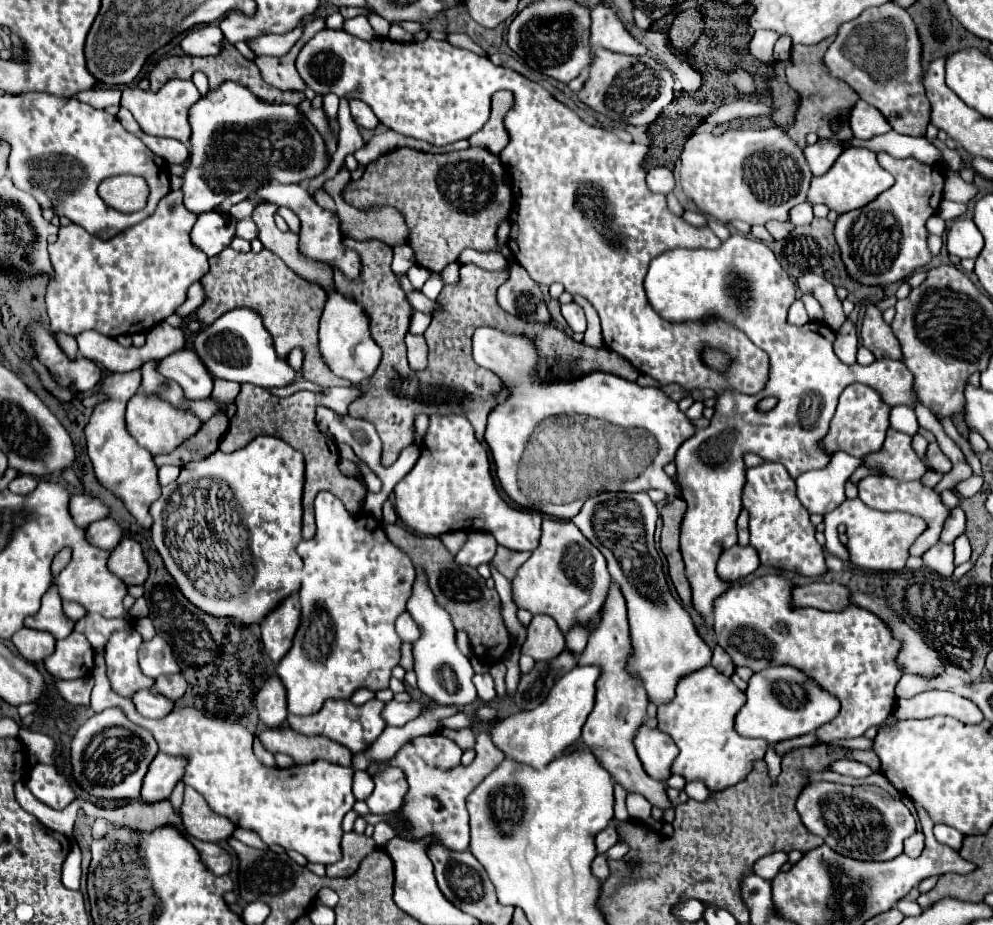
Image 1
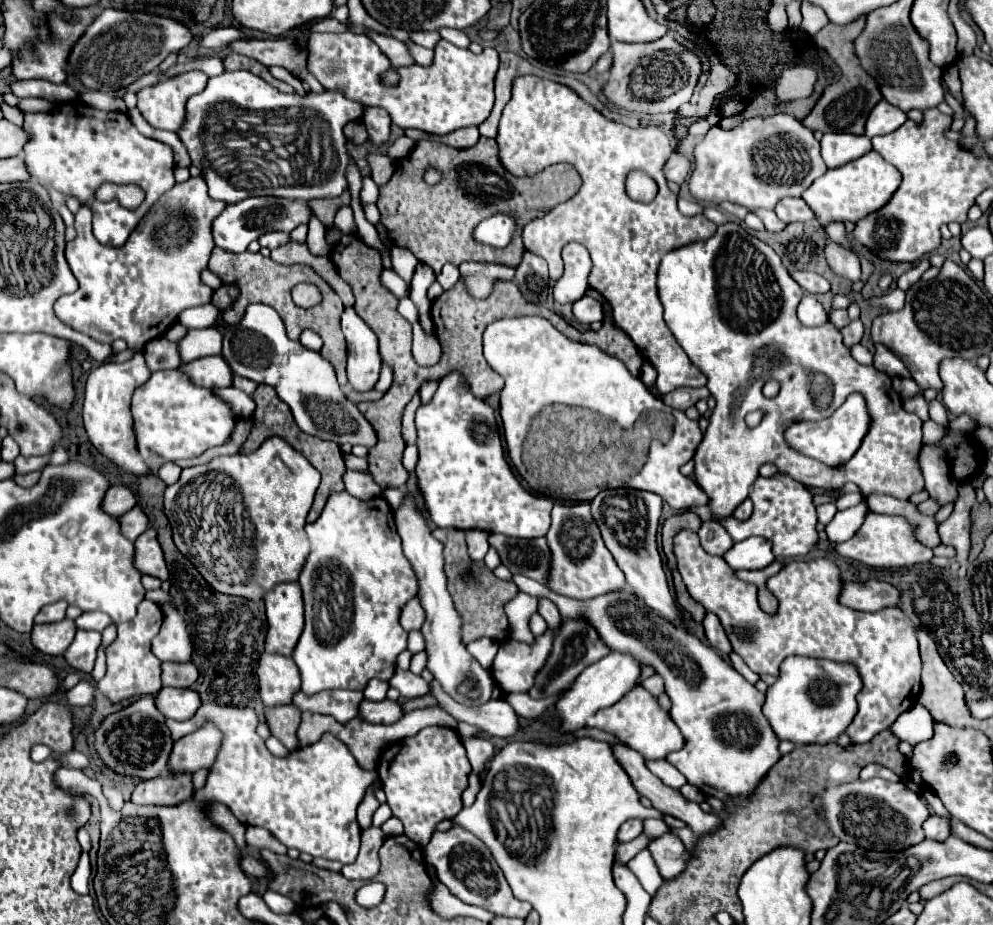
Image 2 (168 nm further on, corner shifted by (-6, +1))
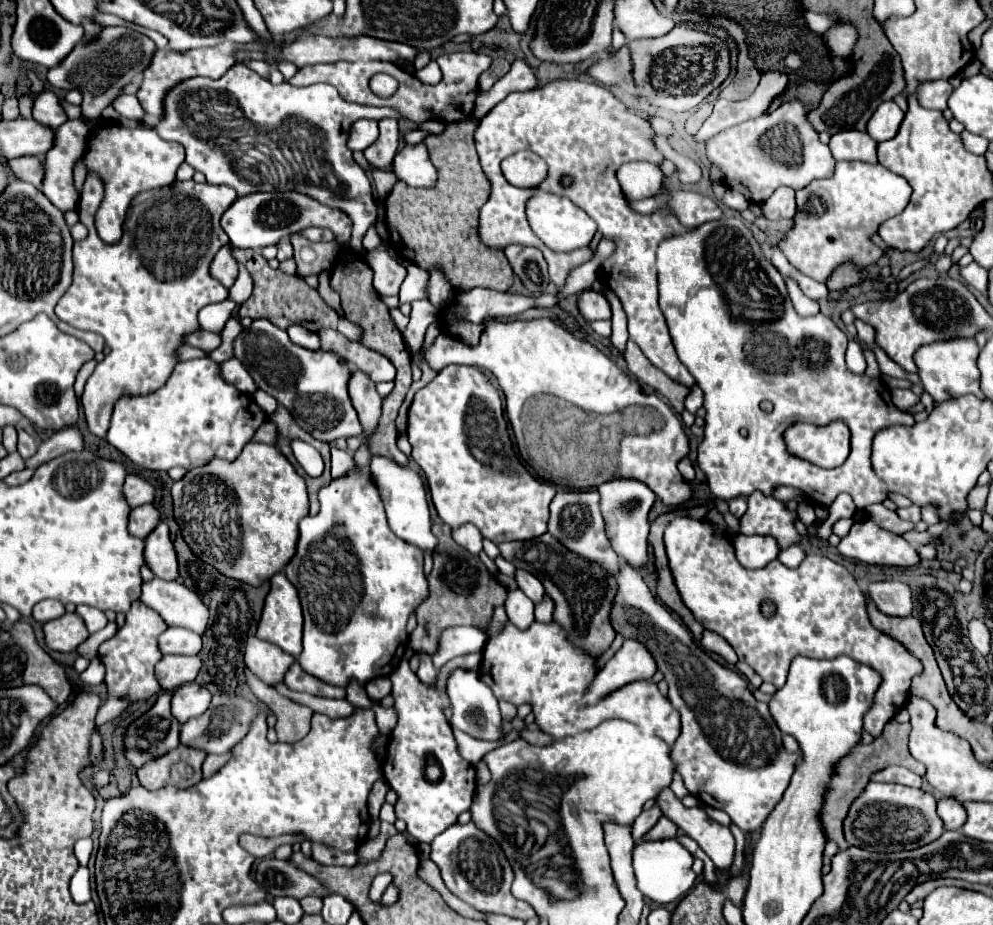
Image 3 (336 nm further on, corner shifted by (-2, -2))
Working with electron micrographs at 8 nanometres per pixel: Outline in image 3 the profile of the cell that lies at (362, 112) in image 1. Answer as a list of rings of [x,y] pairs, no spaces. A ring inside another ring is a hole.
[[[380,119],[380,137],[374,145],[370,145],[364,151],[364,157],[368,159],[370,165],[378,169],[388,169],[392,167],[392,159],[398,151],[398,121],[396,119]]]

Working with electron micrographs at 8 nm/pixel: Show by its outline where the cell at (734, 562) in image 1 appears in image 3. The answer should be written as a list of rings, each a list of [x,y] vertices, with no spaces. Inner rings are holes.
[[[736,535],[732,539],[732,545],[734,545],[734,553],[736,553],[738,563],[742,563],[742,567],[746,567],[746,569],[766,567],[780,553],[778,543],[772,537]]]

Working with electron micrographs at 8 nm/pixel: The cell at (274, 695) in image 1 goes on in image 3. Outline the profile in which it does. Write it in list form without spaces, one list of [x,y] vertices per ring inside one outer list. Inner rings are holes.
[[[252,637],[246,641],[244,663],[254,675],[258,675],[258,679],[274,687],[278,683],[284,683],[284,675],[292,667],[294,657],[284,653],[280,647],[274,647],[272,643]]]

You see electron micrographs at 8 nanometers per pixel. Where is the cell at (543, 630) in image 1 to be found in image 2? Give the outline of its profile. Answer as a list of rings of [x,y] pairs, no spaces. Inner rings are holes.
[[[538,598],[538,612],[544,616],[544,620],[548,622],[550,628],[556,628],[562,622],[558,608],[548,598]]]

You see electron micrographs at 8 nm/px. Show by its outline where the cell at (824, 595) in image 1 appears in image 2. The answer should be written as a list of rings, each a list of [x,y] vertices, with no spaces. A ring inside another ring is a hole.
[[[868,580],[868,582],[846,582],[840,596],[842,604],[854,610],[878,612],[890,606],[898,606],[900,590],[888,582]]]

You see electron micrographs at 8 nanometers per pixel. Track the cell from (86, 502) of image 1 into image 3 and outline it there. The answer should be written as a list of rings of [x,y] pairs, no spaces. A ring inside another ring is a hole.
[[[128,475],[126,481],[124,481],[124,487],[122,487],[122,493],[126,495],[126,501],[128,501],[130,507],[138,507],[138,505],[144,505],[144,503],[152,503],[156,491],[140,475]]]

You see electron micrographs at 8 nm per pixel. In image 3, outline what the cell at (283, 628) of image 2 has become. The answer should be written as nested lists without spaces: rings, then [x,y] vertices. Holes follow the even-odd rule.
[[[284,573],[270,579],[270,593],[266,595],[256,635],[292,657],[302,653],[302,607],[296,587],[284,577]]]

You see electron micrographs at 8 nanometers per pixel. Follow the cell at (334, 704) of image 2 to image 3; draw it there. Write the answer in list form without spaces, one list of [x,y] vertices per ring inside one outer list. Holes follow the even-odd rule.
[[[294,663],[290,667],[290,671],[286,673],[284,677],[286,681],[286,687],[290,687],[292,691],[304,691],[304,693],[310,693],[310,695],[318,695],[318,697],[326,697],[326,699],[346,699],[346,689],[342,687],[330,687],[314,677],[310,677],[308,673],[304,673],[300,669],[298,663]]]

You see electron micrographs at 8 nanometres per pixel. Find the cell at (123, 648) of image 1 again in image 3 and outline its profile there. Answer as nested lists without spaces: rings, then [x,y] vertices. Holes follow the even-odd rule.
[[[134,601],[130,611],[126,613],[126,623],[124,627],[108,641],[104,641],[98,649],[100,661],[106,667],[106,699],[102,701],[102,707],[98,709],[96,715],[96,723],[106,723],[112,721],[114,717],[118,717],[126,707],[130,707],[132,703],[138,701],[146,701],[150,697],[154,697],[160,691],[160,685],[154,677],[154,665],[158,663],[158,659],[162,657],[162,653],[158,651],[158,635],[162,631],[166,631],[166,623],[164,619],[152,611],[150,607],[146,607],[142,601]]]

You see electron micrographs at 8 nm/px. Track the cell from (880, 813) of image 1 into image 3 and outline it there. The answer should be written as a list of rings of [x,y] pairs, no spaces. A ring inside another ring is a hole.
[[[868,783],[862,795],[854,799],[844,819],[844,837],[850,845],[866,851],[894,853],[904,849],[918,849],[932,843],[944,833],[942,821],[936,815],[936,801],[922,789],[890,783]]]

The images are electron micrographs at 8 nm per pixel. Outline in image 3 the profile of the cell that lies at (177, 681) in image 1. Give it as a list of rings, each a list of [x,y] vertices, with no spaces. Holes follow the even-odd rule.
[[[164,655],[156,663],[156,679],[164,691],[174,691],[186,683],[192,683],[200,671],[198,657]]]

